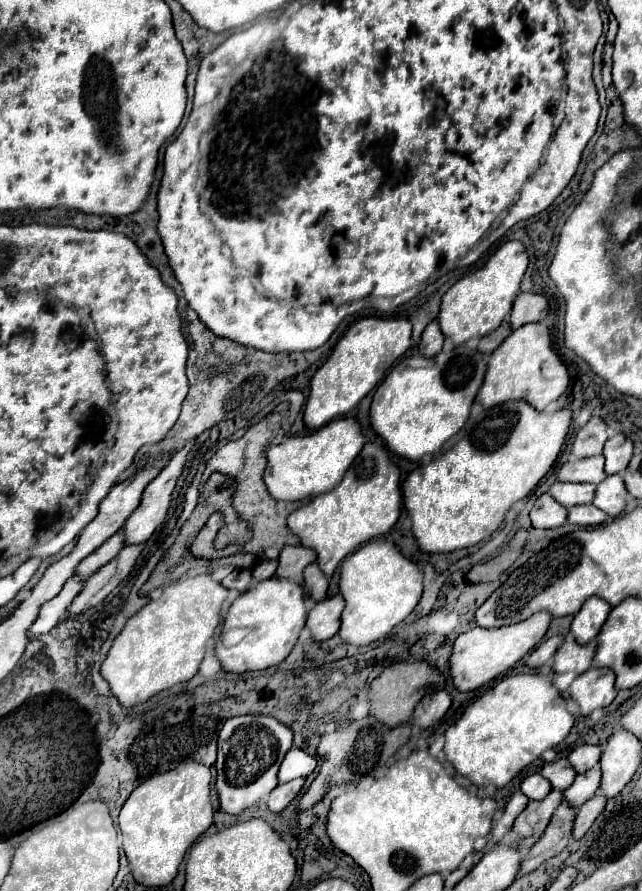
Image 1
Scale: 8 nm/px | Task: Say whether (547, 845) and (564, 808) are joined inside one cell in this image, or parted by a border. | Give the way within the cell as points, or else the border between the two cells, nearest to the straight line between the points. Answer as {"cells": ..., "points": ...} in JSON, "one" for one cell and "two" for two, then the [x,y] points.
{"cells":"one","points":[[554,826]]}

